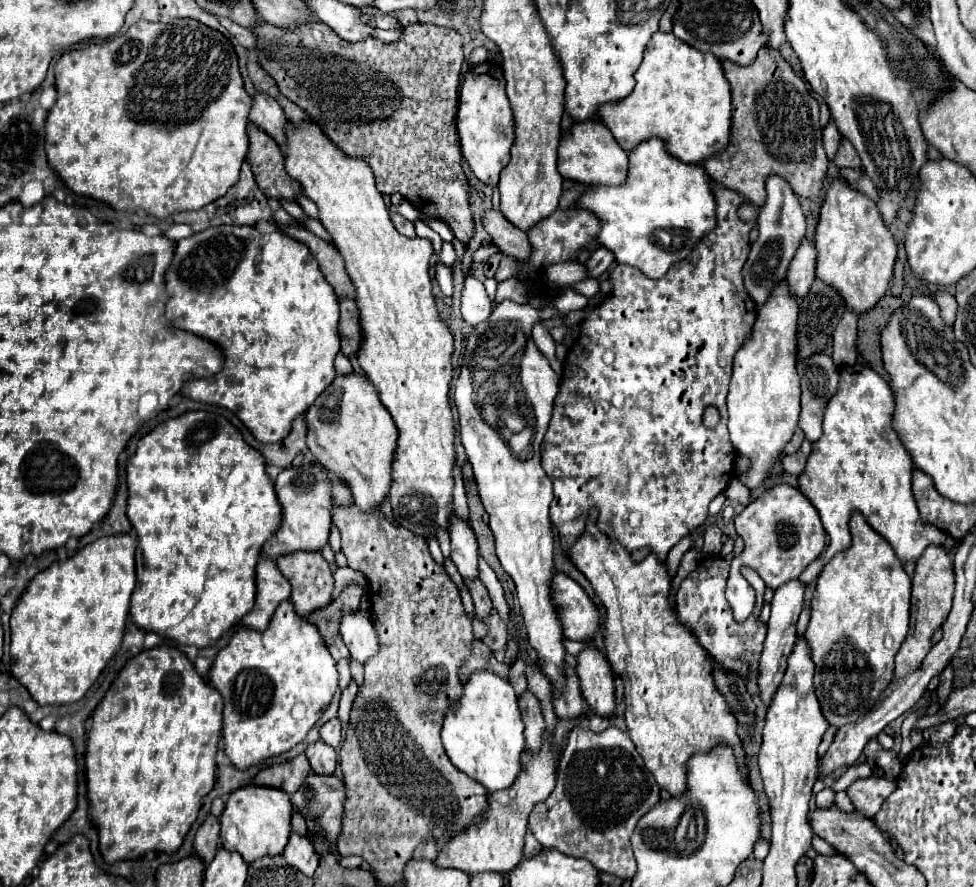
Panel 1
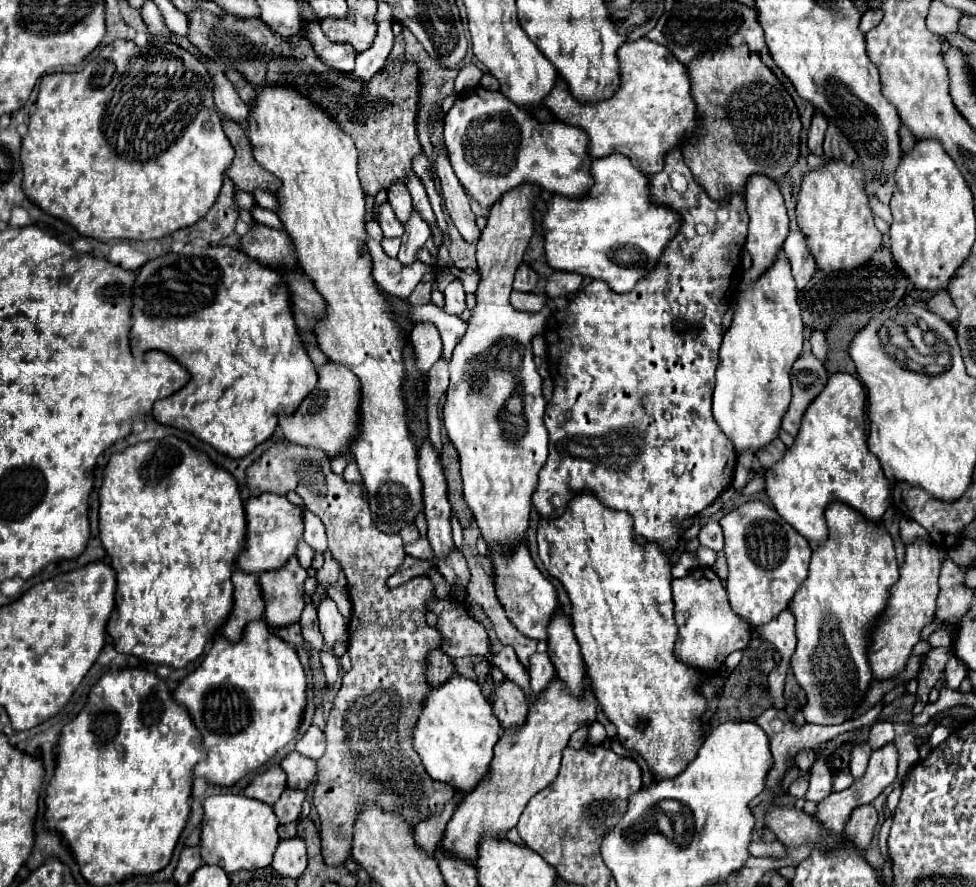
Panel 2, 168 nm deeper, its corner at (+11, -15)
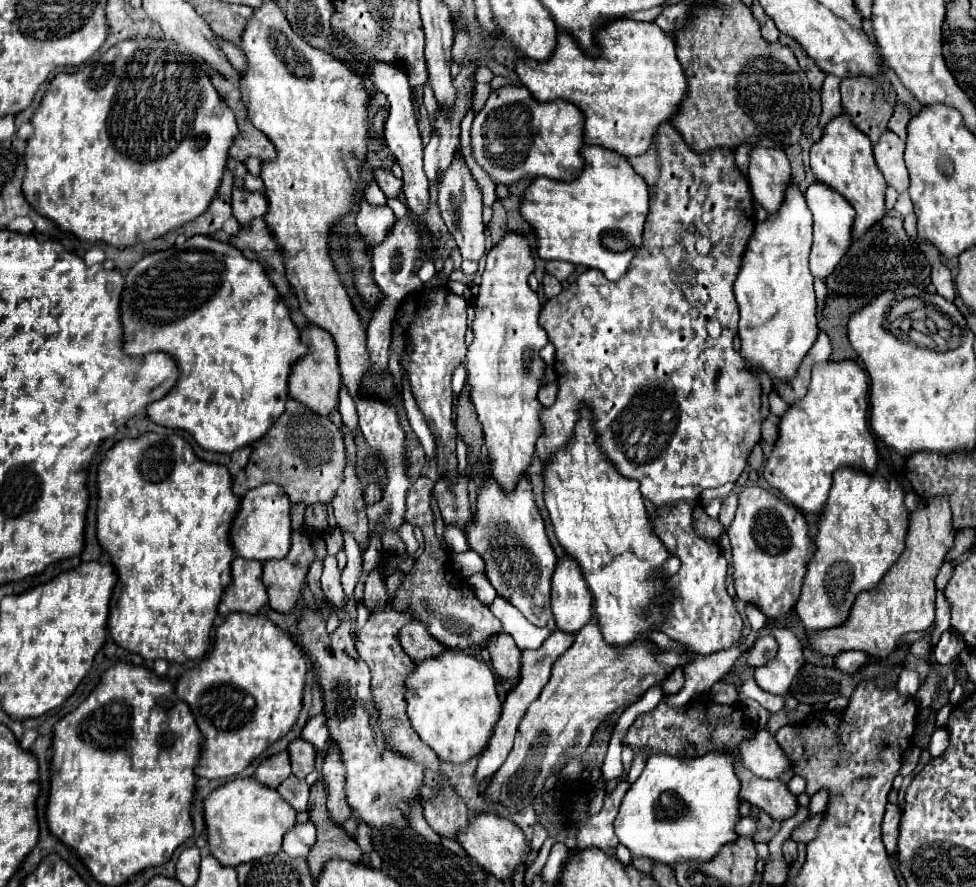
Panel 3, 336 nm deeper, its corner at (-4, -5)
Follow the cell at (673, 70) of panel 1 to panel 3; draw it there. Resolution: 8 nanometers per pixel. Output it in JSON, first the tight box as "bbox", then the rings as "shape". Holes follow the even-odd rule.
{"bbox":[514,19,686,157],"shape":[[[618,19],[598,27],[594,31],[594,43],[598,45],[596,55],[584,51],[568,31],[558,29],[556,47],[548,59],[534,61],[530,57],[516,55],[514,71],[536,101],[564,99],[584,113],[584,145],[600,145],[624,157],[636,157],[648,149],[658,125],[670,121],[678,111],[682,97],[686,97],[686,77],[676,59],[674,41],[654,23]]]}

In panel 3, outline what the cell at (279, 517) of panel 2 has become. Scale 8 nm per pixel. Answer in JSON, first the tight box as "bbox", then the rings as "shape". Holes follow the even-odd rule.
{"bbox":[230,483,290,561],"shape":[[[266,483],[242,495],[238,513],[230,527],[232,549],[238,557],[270,561],[286,557],[290,549],[290,501],[276,483]]]}

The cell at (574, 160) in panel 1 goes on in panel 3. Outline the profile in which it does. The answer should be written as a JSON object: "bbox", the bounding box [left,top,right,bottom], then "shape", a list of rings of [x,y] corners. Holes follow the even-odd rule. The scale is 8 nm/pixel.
{"bbox":[472,87,584,185],"shape":[[[500,87],[494,91],[484,109],[474,117],[472,123],[472,151],[480,167],[496,181],[512,185],[522,177],[548,177],[556,181],[572,181],[582,169],[580,147],[582,143],[582,123],[584,115],[568,101],[556,99],[548,103],[538,103],[524,87]]]}

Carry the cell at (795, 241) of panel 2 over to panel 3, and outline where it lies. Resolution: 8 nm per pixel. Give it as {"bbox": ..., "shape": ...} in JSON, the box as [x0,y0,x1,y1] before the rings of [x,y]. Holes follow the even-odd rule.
{"bbox":[806,181,854,277],"shape":[[[814,181],[808,189],[806,189],[806,203],[814,215],[814,245],[812,245],[812,253],[810,253],[810,271],[814,277],[828,277],[836,265],[840,263],[840,259],[848,253],[850,243],[852,243],[852,223],[854,223],[854,207],[832,187]]]}

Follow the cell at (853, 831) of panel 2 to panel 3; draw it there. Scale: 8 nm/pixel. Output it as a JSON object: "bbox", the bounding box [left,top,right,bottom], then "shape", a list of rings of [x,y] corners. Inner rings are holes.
{"bbox":[882,803,900,855],"shape":[[[892,803],[886,805],[884,821],[882,821],[882,841],[886,845],[888,855],[896,853],[896,841],[898,841],[898,823],[900,823],[900,809]]]}

